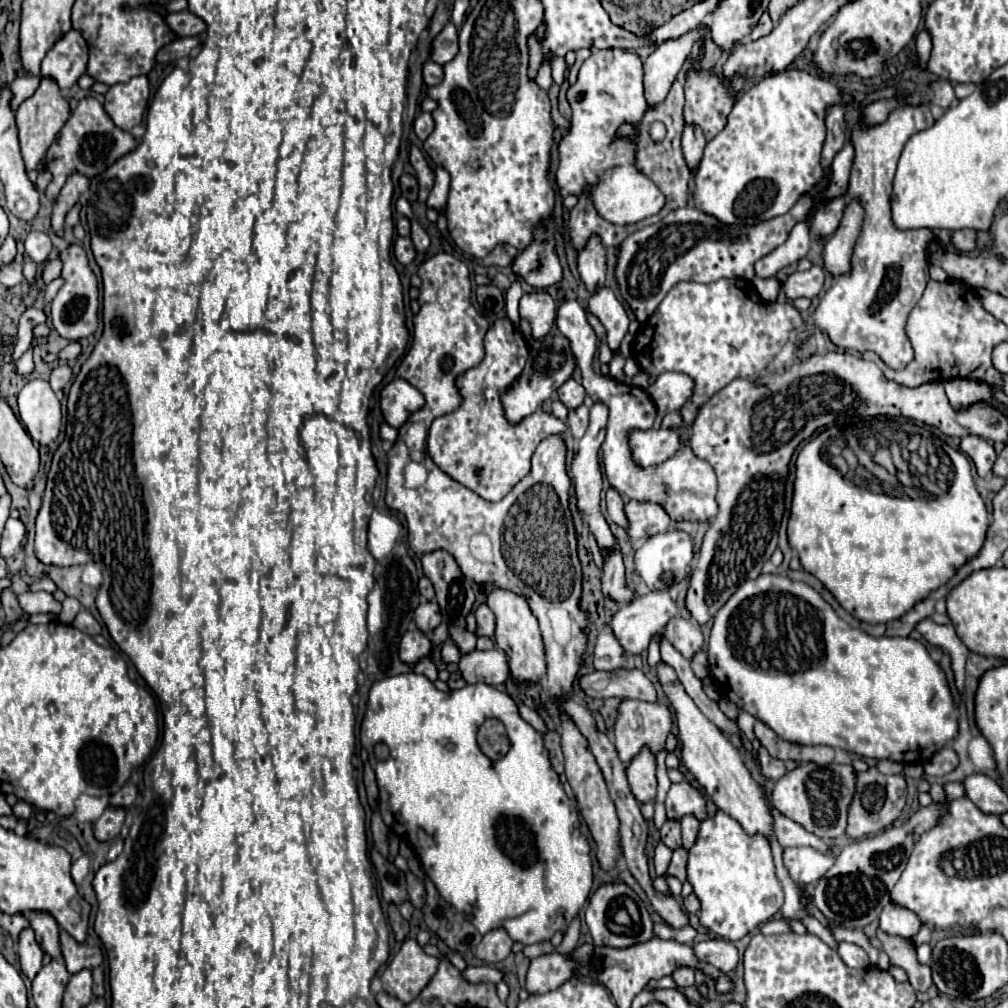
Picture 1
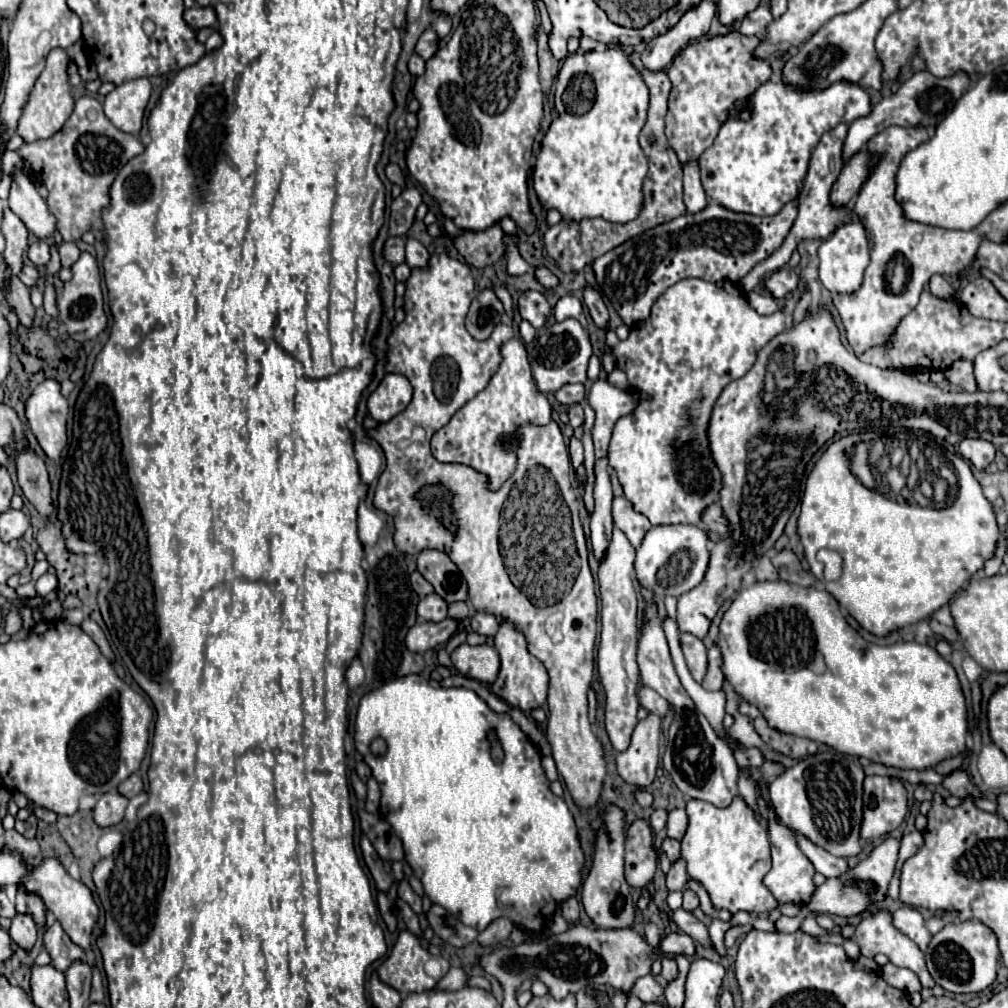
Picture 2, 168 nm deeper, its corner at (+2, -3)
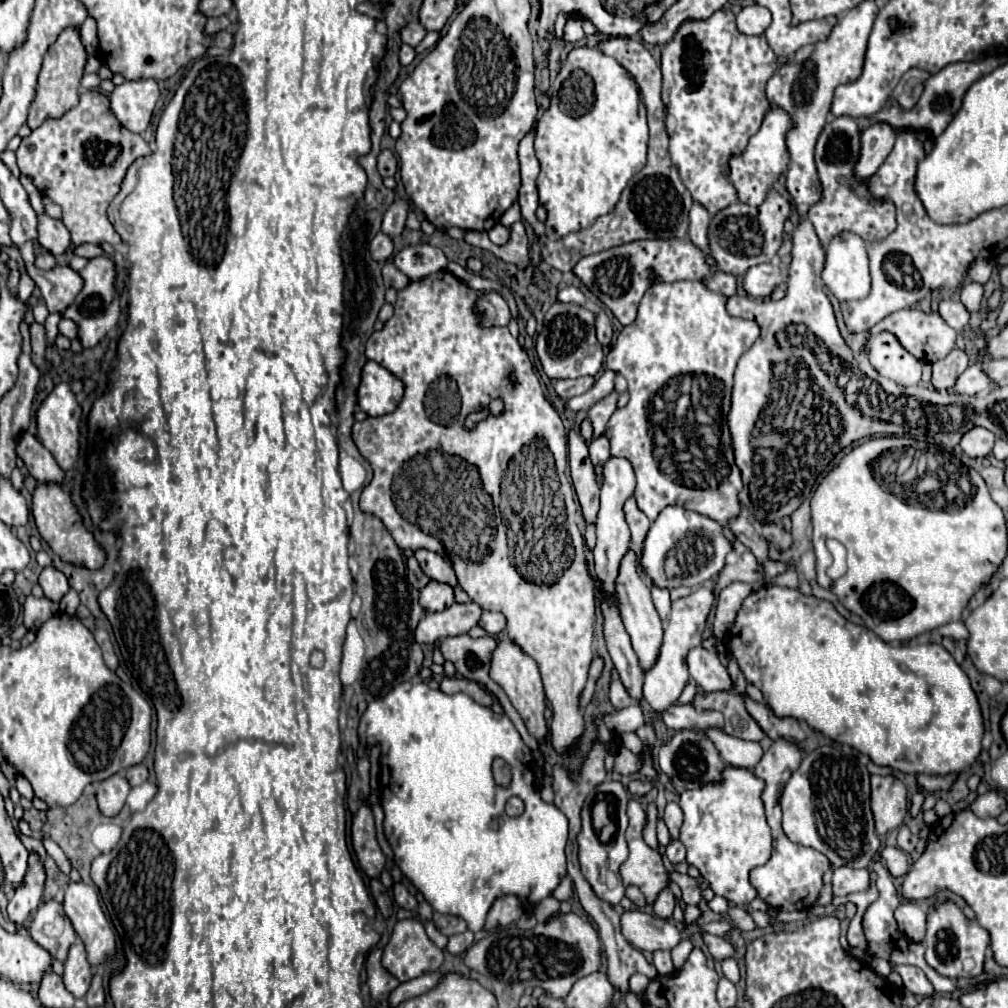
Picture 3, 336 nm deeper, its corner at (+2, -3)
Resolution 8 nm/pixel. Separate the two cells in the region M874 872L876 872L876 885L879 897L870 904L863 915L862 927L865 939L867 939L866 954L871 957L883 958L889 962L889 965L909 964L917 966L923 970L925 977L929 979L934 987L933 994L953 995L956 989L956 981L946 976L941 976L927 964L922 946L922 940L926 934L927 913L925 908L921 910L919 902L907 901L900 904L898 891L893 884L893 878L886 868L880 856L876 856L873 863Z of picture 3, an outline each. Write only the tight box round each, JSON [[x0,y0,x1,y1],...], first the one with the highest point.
[[862,856,957,995],[894,901,927,943]]

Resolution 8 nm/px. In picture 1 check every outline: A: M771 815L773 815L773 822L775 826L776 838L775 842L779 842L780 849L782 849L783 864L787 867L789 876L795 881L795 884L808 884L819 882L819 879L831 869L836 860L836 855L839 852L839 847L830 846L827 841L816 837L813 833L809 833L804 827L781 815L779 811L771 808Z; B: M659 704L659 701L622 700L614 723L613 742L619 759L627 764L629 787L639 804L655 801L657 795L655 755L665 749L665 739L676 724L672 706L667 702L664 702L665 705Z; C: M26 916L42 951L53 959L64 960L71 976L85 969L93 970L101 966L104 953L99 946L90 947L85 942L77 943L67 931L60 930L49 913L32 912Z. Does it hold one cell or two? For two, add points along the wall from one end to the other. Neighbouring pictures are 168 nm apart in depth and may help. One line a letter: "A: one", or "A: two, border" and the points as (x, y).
A: two, border (832, 849), (827, 853), (812, 846), (800, 845), (786, 847), (782, 850)
B: two, border (654, 756), (645, 747), (628, 764)
C: two, border (60, 930), (59, 943), (62, 959)

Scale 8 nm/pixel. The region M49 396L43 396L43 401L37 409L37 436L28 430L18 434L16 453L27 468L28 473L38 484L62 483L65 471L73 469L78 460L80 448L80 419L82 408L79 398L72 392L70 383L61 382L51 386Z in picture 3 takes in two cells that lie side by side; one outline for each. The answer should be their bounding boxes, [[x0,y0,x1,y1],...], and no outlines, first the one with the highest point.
[[37,382,82,471],[16,430,65,484]]

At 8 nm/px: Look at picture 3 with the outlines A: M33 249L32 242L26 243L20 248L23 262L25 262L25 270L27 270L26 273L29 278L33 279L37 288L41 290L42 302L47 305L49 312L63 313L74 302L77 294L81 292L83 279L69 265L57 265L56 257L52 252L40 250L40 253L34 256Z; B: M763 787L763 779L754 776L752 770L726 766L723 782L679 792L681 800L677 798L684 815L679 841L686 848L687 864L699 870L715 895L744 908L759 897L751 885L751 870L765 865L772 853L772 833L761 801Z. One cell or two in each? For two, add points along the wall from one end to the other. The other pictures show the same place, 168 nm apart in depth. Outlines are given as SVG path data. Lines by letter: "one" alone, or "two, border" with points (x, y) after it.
A: two, border (35, 256), (33, 262), (37, 268), (49, 269), (56, 264)
B: one

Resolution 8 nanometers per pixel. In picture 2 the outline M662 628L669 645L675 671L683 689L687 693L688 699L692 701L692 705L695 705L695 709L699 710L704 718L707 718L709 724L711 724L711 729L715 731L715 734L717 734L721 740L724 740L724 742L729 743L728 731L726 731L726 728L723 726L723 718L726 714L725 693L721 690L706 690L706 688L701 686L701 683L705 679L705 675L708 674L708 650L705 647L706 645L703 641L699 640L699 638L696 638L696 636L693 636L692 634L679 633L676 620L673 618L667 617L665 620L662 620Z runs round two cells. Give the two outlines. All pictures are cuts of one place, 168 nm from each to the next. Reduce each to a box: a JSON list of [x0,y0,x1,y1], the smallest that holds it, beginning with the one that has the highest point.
[[662,617,729,743],[680,633,708,683]]

